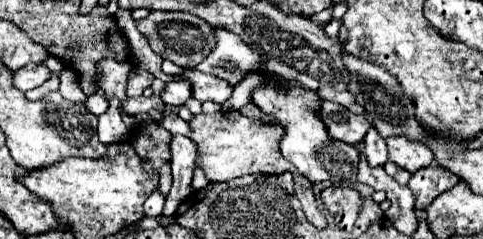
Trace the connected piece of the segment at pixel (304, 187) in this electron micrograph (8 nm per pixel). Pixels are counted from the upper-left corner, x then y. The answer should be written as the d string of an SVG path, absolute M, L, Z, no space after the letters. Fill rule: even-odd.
M225 111L225 113L199 113L193 117L191 125L191 139L197 143L197 157L201 157L199 165L205 169L209 181L231 181L235 177L243 177L243 175L255 175L255 173L269 173L269 175L277 175L277 173L293 173L293 181L297 187L297 199L303 205L303 211L307 215L317 211L317 203L311 191L311 181L305 179L297 169L293 169L293 165L289 165L289 161L285 161L285 157L281 157L281 149L279 149L279 141L281 141L281 133L285 133L285 129L281 129L281 125L265 125L259 121L251 121L247 117L243 117L237 111Z

